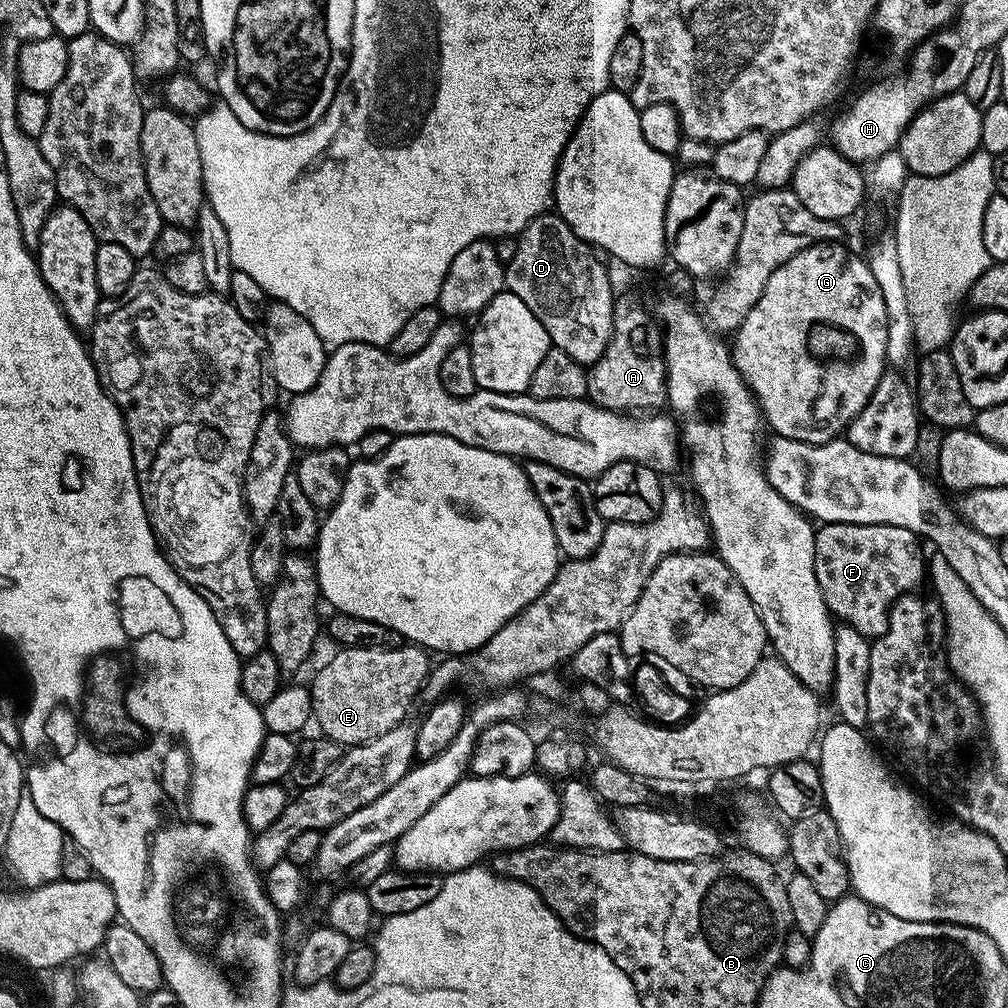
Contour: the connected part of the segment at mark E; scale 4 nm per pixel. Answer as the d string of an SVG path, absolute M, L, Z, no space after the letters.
M401 646L398 648L340 648L337 656L332 656L320 668L320 673L313 678L310 683L310 691L312 693L312 714L315 723L320 723L319 731L327 736L329 740L333 740L335 744L341 746L351 746L354 744L365 744L367 740L378 738L382 734L386 734L386 730L390 730L394 726L405 723L409 719L408 711L412 708L412 703L423 693L424 683L430 671L429 653L419 646Z

